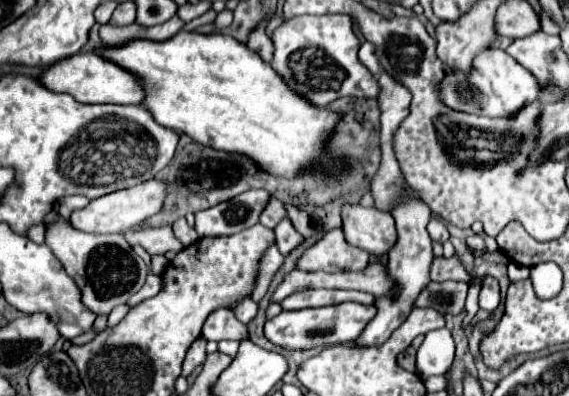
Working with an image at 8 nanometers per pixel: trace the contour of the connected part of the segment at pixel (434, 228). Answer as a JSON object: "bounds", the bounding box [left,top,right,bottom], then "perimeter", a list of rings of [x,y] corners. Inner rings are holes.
{"bounds":[427,220,449,242],"perimeter":[[[431,220],[429,224],[427,224],[427,232],[429,232],[429,236],[433,238],[433,242],[447,242],[449,240],[449,232],[447,232],[447,228],[445,228],[445,224],[441,222],[441,220]]]}

